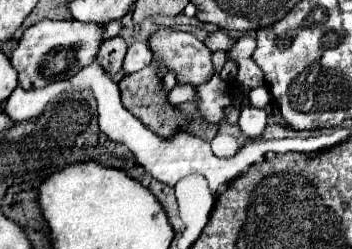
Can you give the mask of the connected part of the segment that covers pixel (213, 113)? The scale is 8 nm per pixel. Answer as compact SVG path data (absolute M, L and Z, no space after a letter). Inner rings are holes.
M215 52L213 64L215 64L215 76L209 82L197 86L197 94L201 98L197 102L197 108L209 122L221 124L225 120L223 108L231 106L231 84L219 78L219 70L225 64L225 52Z

